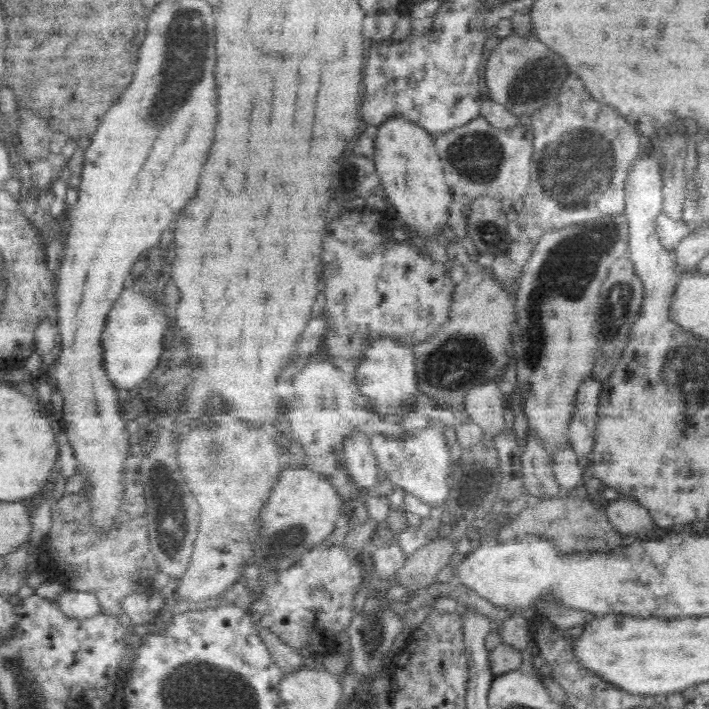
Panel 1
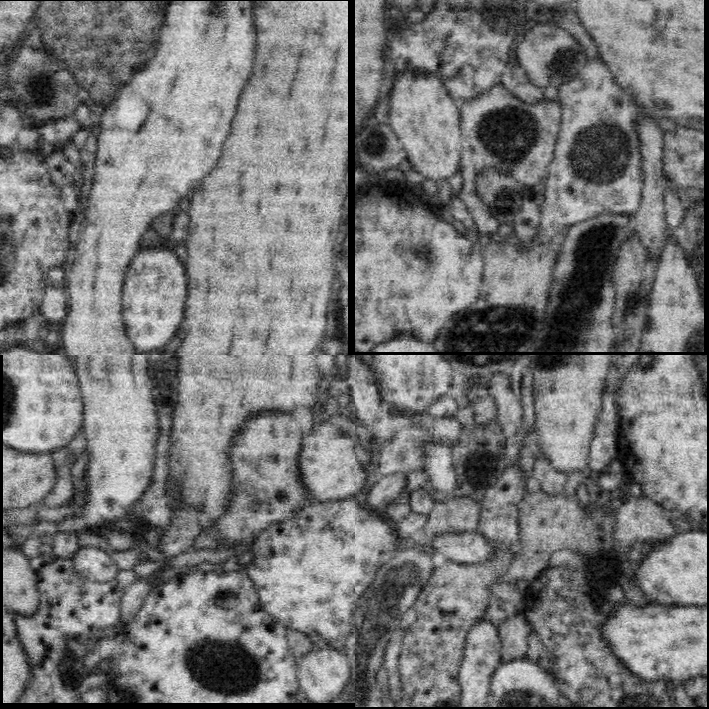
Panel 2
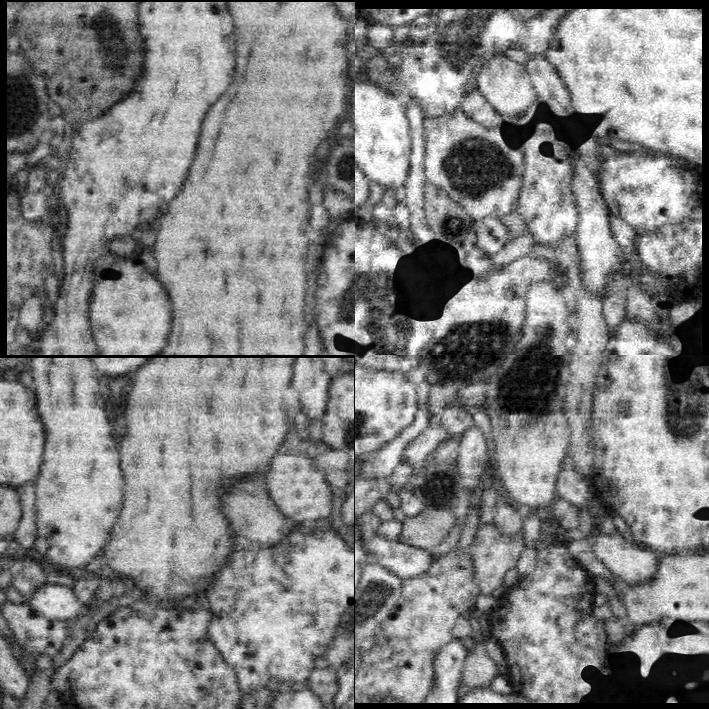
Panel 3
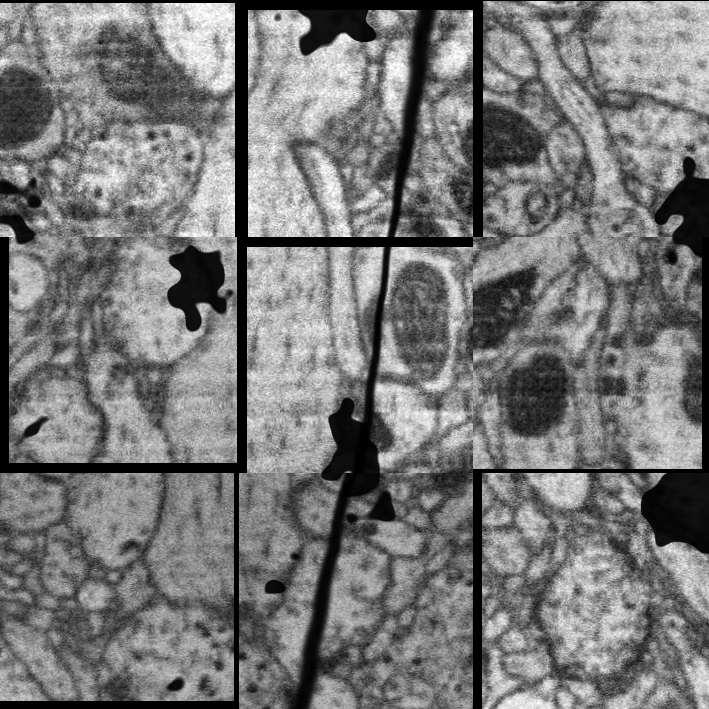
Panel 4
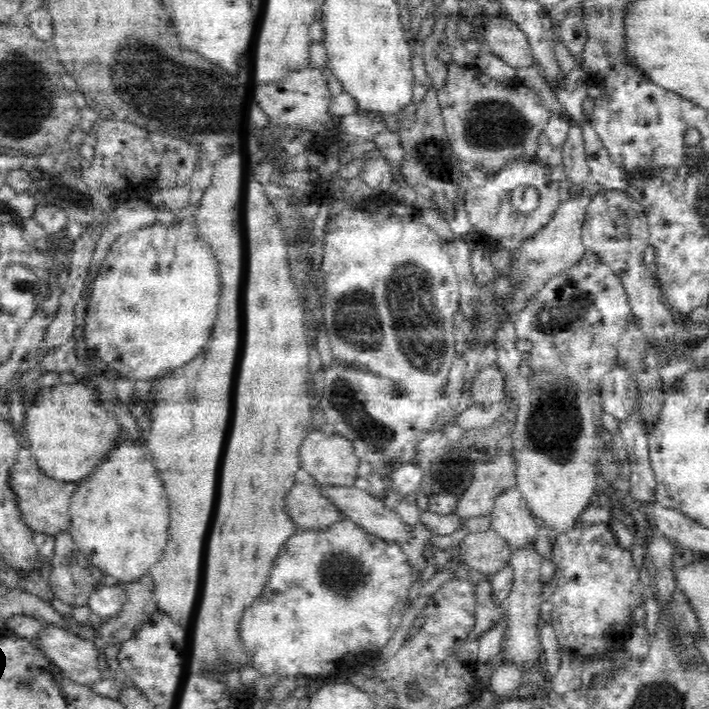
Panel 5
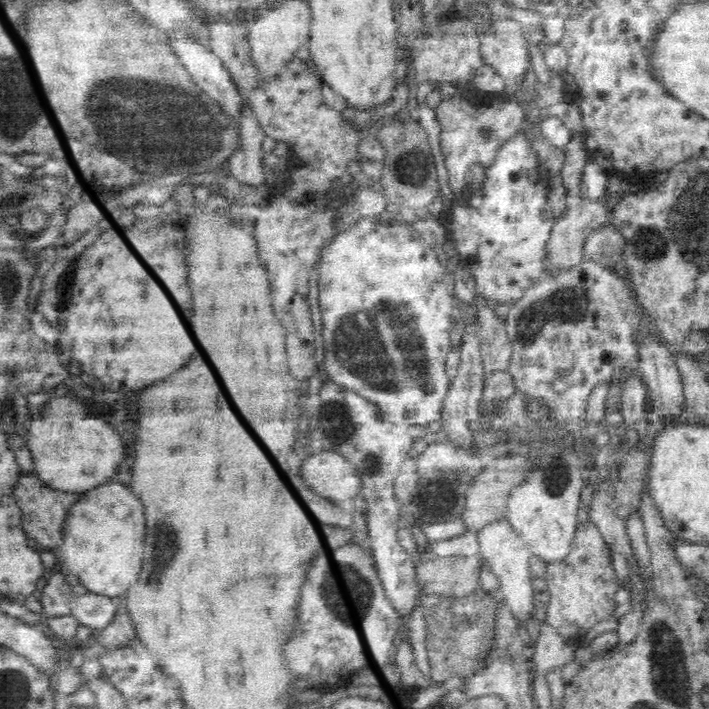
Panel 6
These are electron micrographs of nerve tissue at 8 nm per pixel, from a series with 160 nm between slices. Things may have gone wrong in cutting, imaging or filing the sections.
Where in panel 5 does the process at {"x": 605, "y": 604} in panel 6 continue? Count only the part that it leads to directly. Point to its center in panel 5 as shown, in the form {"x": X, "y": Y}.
{"x": 588, "y": 601}

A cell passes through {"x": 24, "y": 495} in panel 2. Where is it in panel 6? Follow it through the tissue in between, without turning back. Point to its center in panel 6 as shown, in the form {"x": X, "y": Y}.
{"x": 45, "y": 508}

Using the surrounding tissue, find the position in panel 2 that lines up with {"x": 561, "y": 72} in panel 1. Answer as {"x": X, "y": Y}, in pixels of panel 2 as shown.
{"x": 589, "y": 61}

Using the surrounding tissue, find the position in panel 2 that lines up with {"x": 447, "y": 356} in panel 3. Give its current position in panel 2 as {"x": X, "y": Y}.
{"x": 483, "y": 334}

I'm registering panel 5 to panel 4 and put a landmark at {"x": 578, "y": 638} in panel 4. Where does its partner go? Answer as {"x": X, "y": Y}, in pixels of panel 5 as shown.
{"x": 571, "y": 638}

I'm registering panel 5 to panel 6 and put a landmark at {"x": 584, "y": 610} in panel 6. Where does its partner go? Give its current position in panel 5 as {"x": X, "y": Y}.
{"x": 599, "y": 587}

